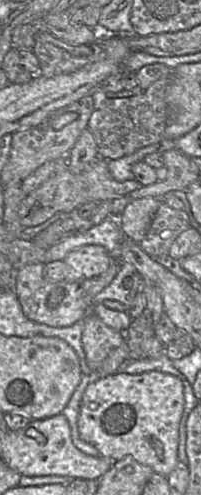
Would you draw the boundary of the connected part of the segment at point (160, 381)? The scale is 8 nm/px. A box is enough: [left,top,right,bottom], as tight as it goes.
[78,370,185,476]

